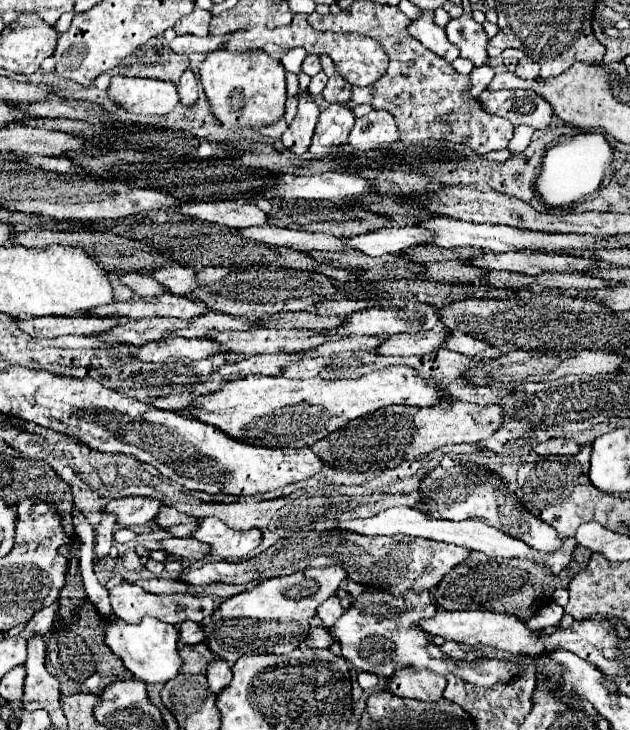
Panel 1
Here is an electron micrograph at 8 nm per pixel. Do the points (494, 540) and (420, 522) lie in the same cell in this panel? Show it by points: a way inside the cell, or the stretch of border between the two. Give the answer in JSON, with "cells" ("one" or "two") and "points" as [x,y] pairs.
{"cells":"one","points":[[457,528]]}

